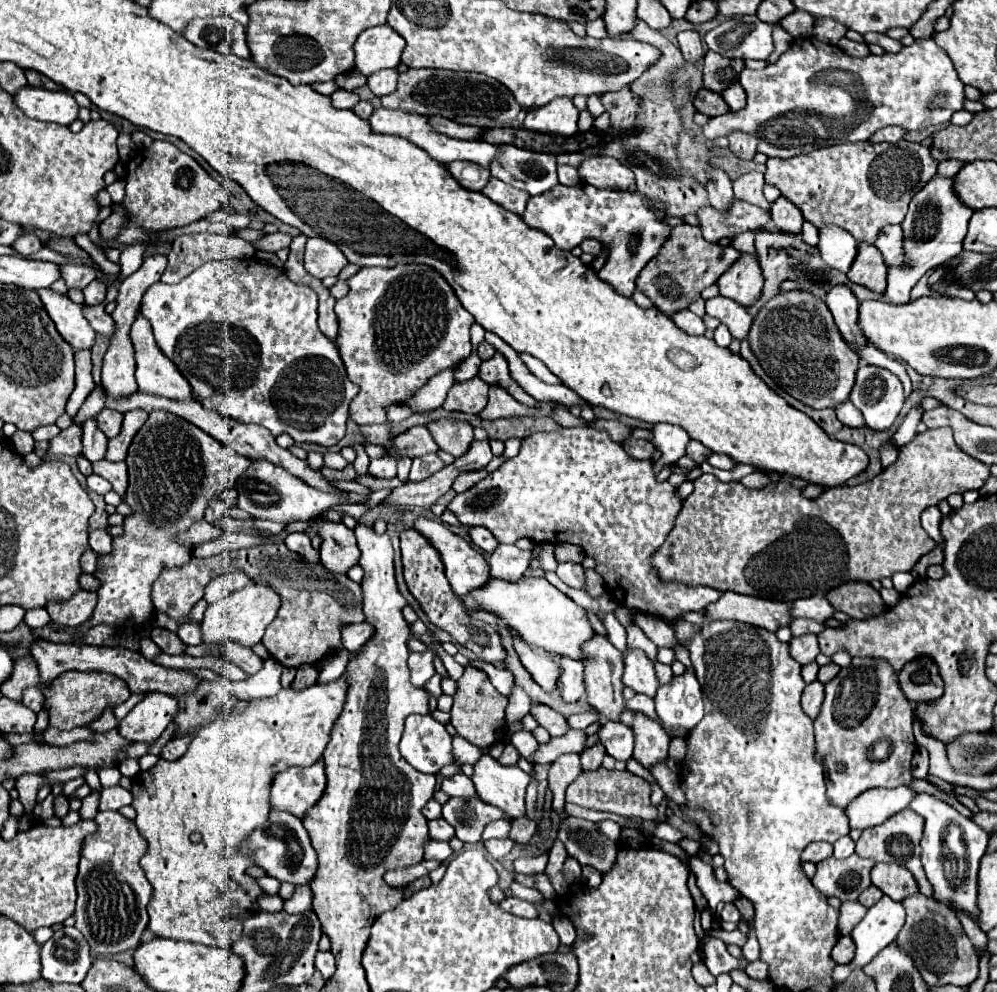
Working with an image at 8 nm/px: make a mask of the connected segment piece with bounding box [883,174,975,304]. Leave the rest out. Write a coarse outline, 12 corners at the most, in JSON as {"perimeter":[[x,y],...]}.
{"perimeter":[[935,174],[903,220],[911,268],[889,268],[885,300],[911,302],[931,268],[963,250],[973,208]]}

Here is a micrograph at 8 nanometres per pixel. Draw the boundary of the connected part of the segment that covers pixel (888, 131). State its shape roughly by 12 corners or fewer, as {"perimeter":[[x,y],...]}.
{"perimeter":[[899,126],[877,130],[869,142],[899,142],[905,130]]}

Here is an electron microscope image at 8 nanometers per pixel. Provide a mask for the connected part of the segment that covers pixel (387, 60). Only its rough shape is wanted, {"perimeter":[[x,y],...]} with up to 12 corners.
{"perimeter":[[389,24],[355,42],[355,70],[395,68],[405,40]]}

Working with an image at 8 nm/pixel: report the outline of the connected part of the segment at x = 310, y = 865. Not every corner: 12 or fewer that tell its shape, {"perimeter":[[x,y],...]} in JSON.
{"perimeter":[[271,812],[241,852],[295,886],[317,872],[301,820]]}

